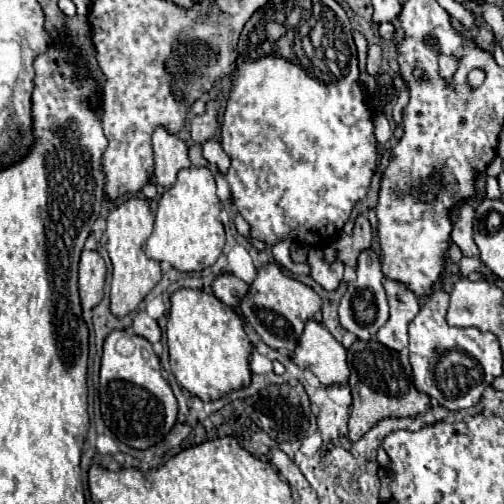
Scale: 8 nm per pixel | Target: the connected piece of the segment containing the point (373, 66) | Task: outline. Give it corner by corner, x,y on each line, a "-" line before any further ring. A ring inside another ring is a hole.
371,44
369,46
369,56
367,56
367,72
373,74
373,76
377,76
379,64
381,64
381,46

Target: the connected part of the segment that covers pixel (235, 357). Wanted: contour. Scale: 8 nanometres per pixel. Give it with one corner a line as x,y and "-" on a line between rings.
177,290
171,296
167,346
171,372
179,386
203,402
217,400
251,384
249,354
253,346
243,328
243,320
213,294
203,290

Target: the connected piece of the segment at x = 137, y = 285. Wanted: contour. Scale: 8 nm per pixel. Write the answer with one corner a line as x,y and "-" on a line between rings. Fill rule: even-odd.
131,198
109,212
107,228
101,236
101,246
109,252
113,264
113,280
109,294
109,310
113,316
123,318
133,312
139,302
153,290
153,286
161,280
159,262
153,262
145,256
145,242
153,230
153,214
147,200

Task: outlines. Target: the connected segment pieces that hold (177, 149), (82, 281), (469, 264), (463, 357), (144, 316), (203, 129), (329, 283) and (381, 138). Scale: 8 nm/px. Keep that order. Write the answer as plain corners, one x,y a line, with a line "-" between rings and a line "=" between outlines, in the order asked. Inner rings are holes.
157,128
153,134
153,156
155,178
163,188
171,188
171,184
175,184
177,172
191,166
185,142
173,134
167,134
163,128
=
83,250
79,260
79,292
83,312
91,312
103,300
105,286
105,262
95,250
=
475,256
475,258
463,258
461,264
459,264
459,270
461,270
463,276
469,276
471,272
481,270
483,266
485,266
485,264
483,264
483,260
481,260
479,256
=
433,292
415,320
409,324
409,362
413,368
413,384
419,392
429,394
447,410
475,406
483,390
503,372
503,352
499,340
491,332
477,328
451,328
445,322
449,294
=
137,312
131,330
133,330
137,336
147,338
151,344
161,340
161,328
159,328
159,324
157,324
147,312
=
209,100
207,102
207,112
203,116
193,116
193,120
189,122
191,138
195,142
205,144
207,140
217,136
217,108
219,108
219,102
=
319,248
309,250
309,266
311,266
311,278
323,286
325,290
335,290
343,276
343,264
335,260
333,264
323,262
323,254
=
377,113
373,117
373,124
375,129
375,136
377,136
377,142
385,144
385,142
387,142
387,140
393,136
389,120
387,120
387,118
385,118
382,113

